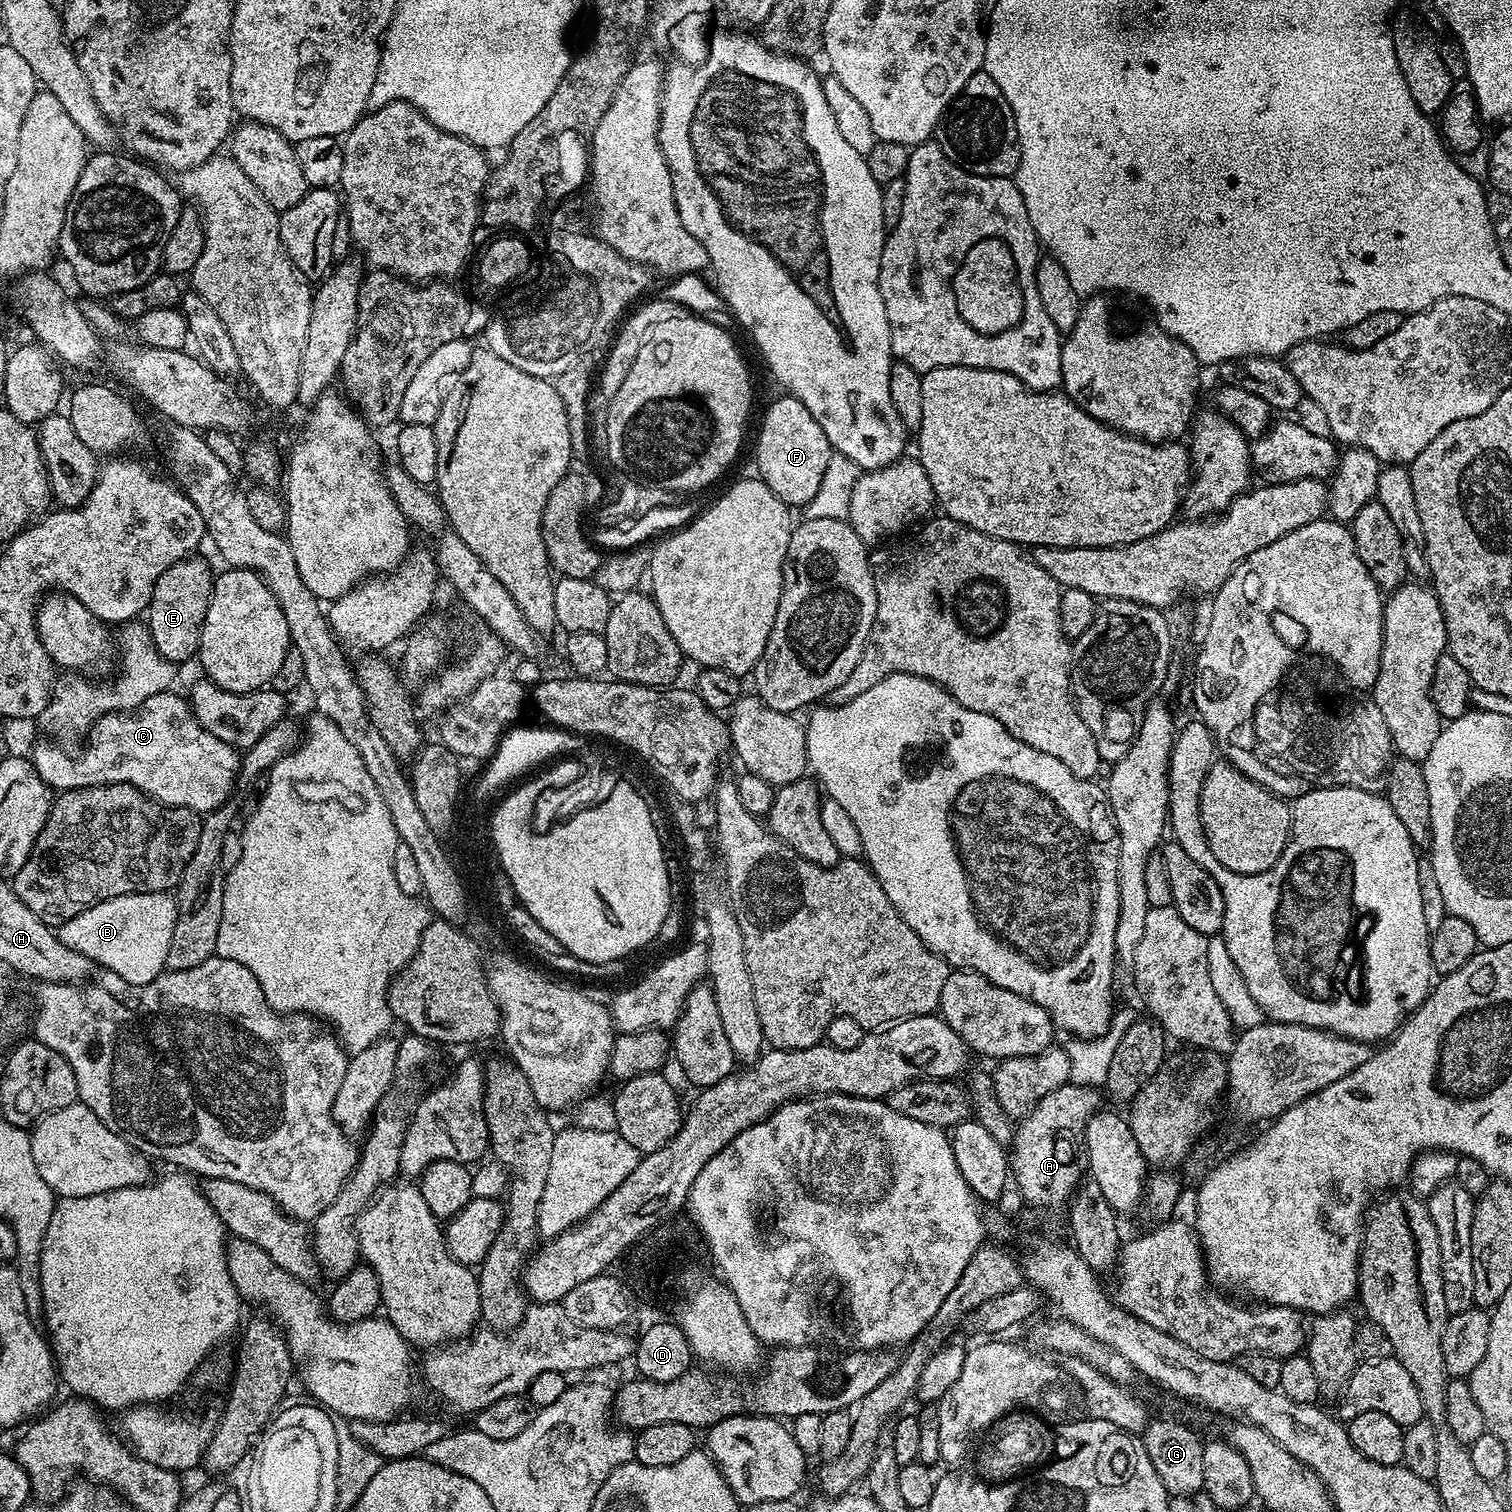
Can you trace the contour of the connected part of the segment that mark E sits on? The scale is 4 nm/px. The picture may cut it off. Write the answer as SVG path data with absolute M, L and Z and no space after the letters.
M193 554L170 566L170 570L166 570L166 574L162 574L158 582L154 582L154 594L146 609L146 627L158 654L177 666L199 653L202 622L206 618L206 610L212 597L214 571L206 561L199 560L198 557L199 555Z

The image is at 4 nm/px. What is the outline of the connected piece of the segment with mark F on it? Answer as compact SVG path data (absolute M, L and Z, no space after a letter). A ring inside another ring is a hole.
M785 394L777 401L769 403L764 409L764 421L760 424L760 433L756 436L756 468L759 479L764 481L770 490L783 504L789 506L806 506L814 494L818 494L818 486L822 486L822 474L826 474L826 466L832 463L833 451L826 434L822 434L822 426L798 402L798 398Z

